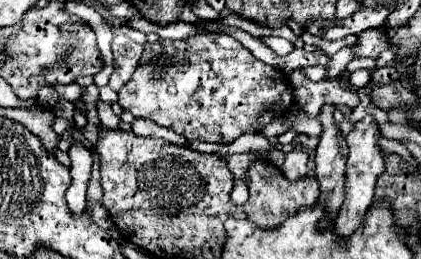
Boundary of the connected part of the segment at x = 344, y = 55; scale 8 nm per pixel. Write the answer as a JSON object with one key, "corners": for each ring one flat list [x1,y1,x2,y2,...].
{"corners":[[343,47,339,53,333,55,331,63,327,65,327,69,329,69,329,75,327,75,327,77,336,77,340,75,346,70,351,59,353,59,353,49,351,49,351,47]]}

